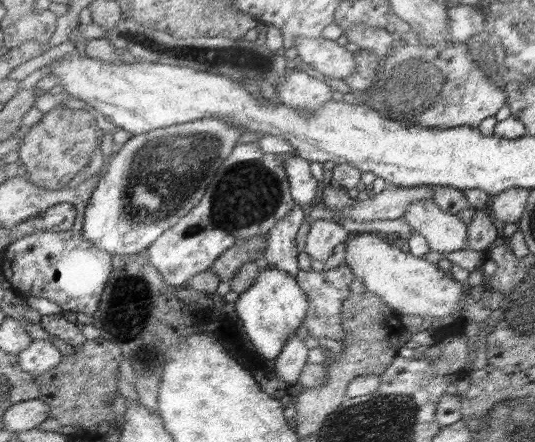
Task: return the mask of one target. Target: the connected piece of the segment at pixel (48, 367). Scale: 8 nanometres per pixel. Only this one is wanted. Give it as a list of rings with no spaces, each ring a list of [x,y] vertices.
[[[32,340],[29,349],[19,355],[21,370],[29,373],[34,379],[53,371],[63,361],[61,352],[48,340]]]

